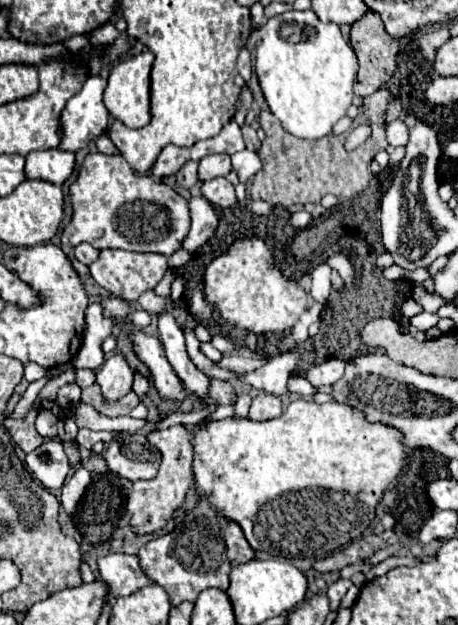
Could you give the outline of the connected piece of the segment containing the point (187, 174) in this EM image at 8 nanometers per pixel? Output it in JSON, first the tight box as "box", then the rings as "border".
{"box":[176,162,198,190],"border":[[[188,162],[188,164],[184,164],[184,168],[176,174],[176,182],[178,182],[182,188],[190,190],[190,188],[198,182],[196,168],[198,168],[198,164],[196,164],[196,162]]]}

